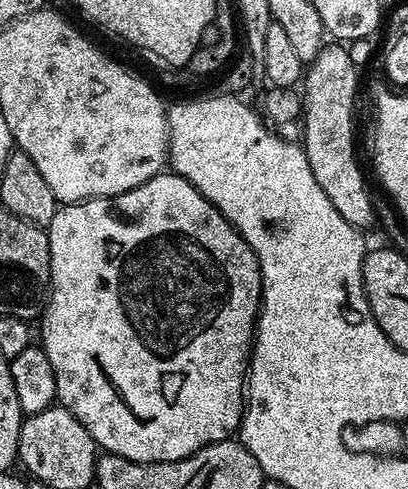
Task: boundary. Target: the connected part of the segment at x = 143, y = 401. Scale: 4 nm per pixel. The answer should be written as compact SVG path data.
M161 171L137 188L116 197L92 197L89 201L64 204L46 226L49 239L51 292L41 314L43 338L41 344L53 371L57 375L57 401L89 431L102 452L121 455L137 463L180 461L206 445L234 438L243 424L245 382L255 339L255 321L259 318L261 271L259 260L245 239L194 189L174 171Z

